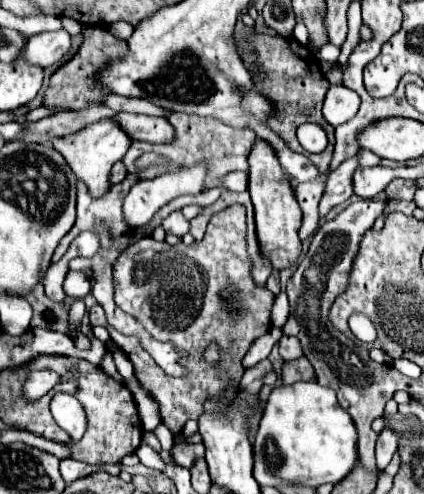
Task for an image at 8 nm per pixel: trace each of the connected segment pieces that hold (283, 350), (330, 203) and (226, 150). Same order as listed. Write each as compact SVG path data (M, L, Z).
M283 336L279 340L279 354L283 356L283 360L295 360L295 358L303 356L303 350L301 350L301 344L297 342L297 338Z
M349 158L345 160L337 170L329 172L329 178L327 178L327 188L325 188L325 194L319 202L319 218L325 218L327 212L337 206L337 204L343 204L347 202L351 196L353 196L353 186L351 186L351 176L353 176L353 170L359 168L357 164L357 158Z
M185 112L171 114L167 120L175 128L175 140L165 142L165 144L133 142L131 148L127 150L127 154L123 156L123 162L125 162L129 172L135 170L135 160L143 152L155 152L155 154L163 156L167 162L171 162L171 170L181 168L181 166L189 166L189 164L199 162L199 160L207 160L210 163L210 170L203 184L203 191L206 191L222 186L219 180L222 175L233 170L248 169L249 150L251 150L253 140L255 140L255 132L251 128L233 128L233 126L223 124L217 118L205 118L205 116L197 116L197 114L185 114Z

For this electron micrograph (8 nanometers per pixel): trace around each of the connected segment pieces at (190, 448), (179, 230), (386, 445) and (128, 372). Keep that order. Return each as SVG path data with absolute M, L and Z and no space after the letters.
M199 442L199 444L173 446L171 454L173 454L173 460L175 460L175 464L179 464L179 466L185 466L185 468L193 468L195 460L205 456L205 446L203 446L201 442Z
M181 210L171 212L171 214L163 220L161 226L165 228L165 232L175 234L175 236L179 236L179 238L183 238L183 236L189 232L189 220L183 216Z
M385 426L385 430L379 434L377 448L375 448L377 468L379 468L379 470L383 470L383 468L391 462L395 450L397 450L397 436L395 436L395 432L393 432L389 426Z
M113 352L113 360L115 360L115 366L117 366L117 370L123 378L135 378L133 366L131 366L129 358L123 352Z

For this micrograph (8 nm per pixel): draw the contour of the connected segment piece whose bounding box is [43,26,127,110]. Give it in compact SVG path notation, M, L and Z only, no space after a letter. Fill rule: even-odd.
M83 26L81 34L83 34L83 44L77 50L77 54L51 76L51 84L49 84L49 88L45 92L45 100L43 100L43 104L49 106L49 108L61 106L61 108L67 108L67 110L83 110L85 106L99 104L101 98L103 98L103 92L97 90L97 86L91 84L91 78L109 60L119 58L127 52L127 42L115 38L105 26Z

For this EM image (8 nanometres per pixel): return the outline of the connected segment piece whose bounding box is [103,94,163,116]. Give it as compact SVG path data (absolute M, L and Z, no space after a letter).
M109 94L107 98L103 98L103 104L115 112L143 112L143 114L163 116L163 108L155 106L149 100L141 100L141 98L123 98L123 96Z

